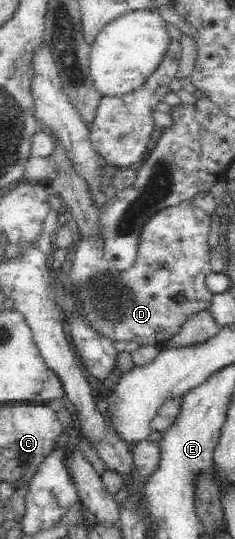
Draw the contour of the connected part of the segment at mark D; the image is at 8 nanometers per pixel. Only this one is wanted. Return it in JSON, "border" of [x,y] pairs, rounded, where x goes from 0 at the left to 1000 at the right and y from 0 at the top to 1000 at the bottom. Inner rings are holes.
{"border":[[[826,369],[770,373],[762,380],[685,388],[677,395],[660,395],[660,401],[643,403],[643,406],[609,417],[587,469],[566,492],[545,501],[519,505],[481,501],[464,503],[464,506],[430,508],[391,527],[370,527],[349,538],[332,540],[336,555],[328,555],[328,571],[336,571],[345,586],[353,586],[353,594],[362,594],[391,610],[413,614],[413,618],[426,618],[481,633],[574,633],[574,636],[587,636],[596,642],[651,640],[655,636],[694,638],[706,631],[753,622],[753,618],[766,616],[774,603],[787,601],[826,583],[851,581],[868,575],[889,575],[898,570],[911,544],[889,540],[889,536],[872,531],[872,514],[881,514],[881,508],[898,505],[889,451],[881,451],[881,447],[889,443],[889,436],[902,432],[902,410],[902,399],[885,399],[872,391],[838,384]],[[762,544],[779,547],[787,555],[779,555],[770,562],[745,562],[736,553],[749,547],[762,547]]]}

